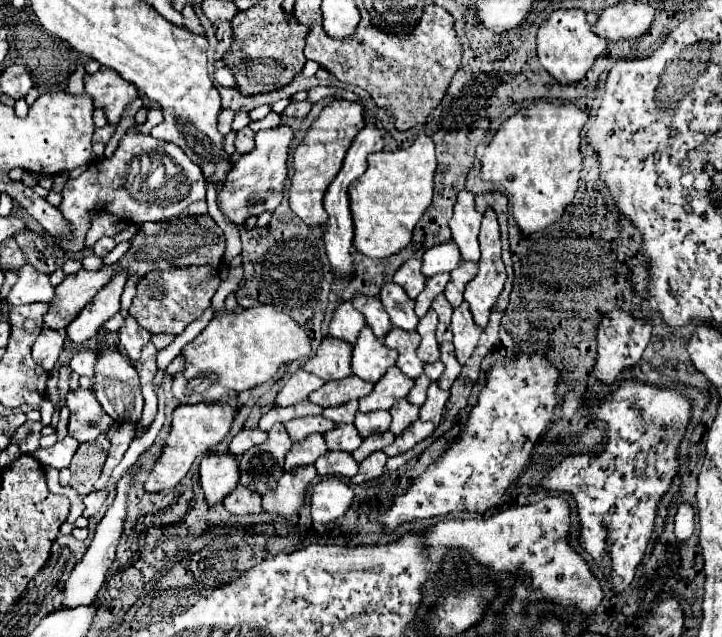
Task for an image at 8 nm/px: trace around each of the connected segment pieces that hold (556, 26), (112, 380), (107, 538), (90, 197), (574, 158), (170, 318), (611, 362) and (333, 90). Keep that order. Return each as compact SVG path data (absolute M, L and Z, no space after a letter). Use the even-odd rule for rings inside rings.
M558 9L554 11L538 29L538 59L542 67L560 83L572 85L584 79L594 61L604 53L608 41L598 37L592 31L592 25L586 21L584 11L580 9Z
M102 347L102 353L98 355L98 363L96 363L96 375L94 375L94 395L98 399L98 403L102 405L102 409L114 417L114 421L122 423L134 423L140 419L142 413L142 391L140 391L140 381L138 381L138 373L136 369L130 365L130 361L118 351L118 349L110 349L110 347Z
M140 463L132 465L132 467L128 469L128 473L118 481L114 503L110 505L110 509L106 511L106 515L104 515L104 517L102 517L102 521L98 523L96 533L94 533L94 539L92 539L92 543L90 543L88 551L84 553L82 561L72 569L70 579L66 581L66 587L64 587L66 597L64 597L64 601L62 601L62 607L88 605L88 603L92 603L92 601L94 601L96 593L100 591L100 587L102 587L102 583L104 583L104 577L106 577L106 571L108 571L108 567L112 565L112 561L114 561L114 557L116 557L116 545L118 545L118 541L120 541L120 537L122 537L122 531L124 531L128 491L130 491L132 481L134 481L134 477L136 477L138 473L140 473Z
M132 125L120 139L118 149L110 159L92 163L79 177L66 181L60 211L70 221L74 239L58 239L58 243L68 251L82 251L82 239L90 227L90 211L104 209L108 213L118 215L126 223L140 225L146 221L164 221L180 217L188 209L188 205L204 197L206 181L200 167L192 163L178 145L154 139L152 135L144 135Z
M534 103L512 115L482 155L482 179L494 183L512 201L512 215L524 235L554 225L578 189L582 169L580 131L588 115L576 105Z
M184 267L184 269L168 269L168 271L152 271L146 273L136 285L136 295L128 313L138 321L138 325L150 333L170 333L180 335L184 329L202 317L204 309L210 305L216 289L220 285L220 277L216 269L210 267Z
M622 309L610 311L598 325L598 337L596 337L598 351L596 351L596 363L592 367L594 377L604 385L614 385L624 371L628 371L640 361L642 351L650 343L650 335L652 327L642 319L634 319L630 313L624 313Z
M314 87L314 89L310 89L310 95L308 95L308 101L320 101L320 99L324 99L324 97L336 97L336 99L342 99L342 93L344 93L344 89L340 89L340 87Z

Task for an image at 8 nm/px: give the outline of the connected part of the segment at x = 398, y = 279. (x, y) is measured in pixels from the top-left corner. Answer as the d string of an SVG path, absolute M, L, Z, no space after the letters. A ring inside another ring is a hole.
M408 259L396 273L394 273L394 283L398 283L408 295L410 299L416 299L418 293L422 293L424 289L424 275L422 275L422 261L418 259Z

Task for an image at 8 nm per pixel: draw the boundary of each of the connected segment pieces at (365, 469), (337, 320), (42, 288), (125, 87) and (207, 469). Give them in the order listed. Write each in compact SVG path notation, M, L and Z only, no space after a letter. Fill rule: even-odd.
M374 451L370 457L366 457L366 459L360 463L358 475L354 475L350 481L352 481L352 483L364 483L364 481L378 479L378 477L384 473L386 461L388 461L388 457L384 455L384 451Z
M342 303L334 311L334 319L330 323L330 335L334 339L342 339L342 341L348 341L350 345L354 345L354 341L358 339L358 333L364 327L366 327L366 321L364 321L362 313L358 313L352 307L352 303Z
M24 265L18 271L18 281L8 293L8 303L10 305L26 305L26 303L36 303L36 301L46 301L50 303L54 299L54 287L48 279L48 275L36 271L32 265Z
M100 69L90 77L86 75L84 83L86 93L94 101L94 107L100 107L106 113L108 125L112 127L120 125L126 105L138 99L138 89L122 81L122 77L118 77L118 73L114 73L112 69Z
M230 453L208 455L200 463L200 485L210 507L220 505L236 489L238 479L238 461Z

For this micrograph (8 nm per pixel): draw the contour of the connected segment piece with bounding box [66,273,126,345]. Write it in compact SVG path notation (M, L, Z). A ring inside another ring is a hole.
M118 273L96 297L82 309L82 313L66 327L66 337L74 345L82 345L92 339L98 329L120 311L120 295L126 283L126 273Z

